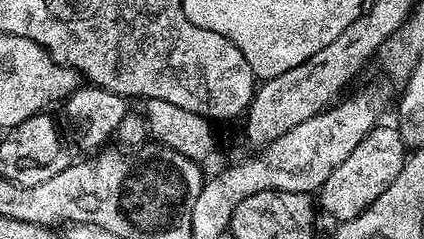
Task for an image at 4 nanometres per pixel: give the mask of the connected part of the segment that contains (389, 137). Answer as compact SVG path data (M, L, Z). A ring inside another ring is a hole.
M379 124L367 137L360 139L352 155L348 155L348 159L344 159L328 179L324 179L320 190L320 209L334 217L335 222L347 221L363 213L372 202L380 199L380 195L384 195L388 183L400 175L400 167L404 167L408 156L408 145L393 124L386 124Z

